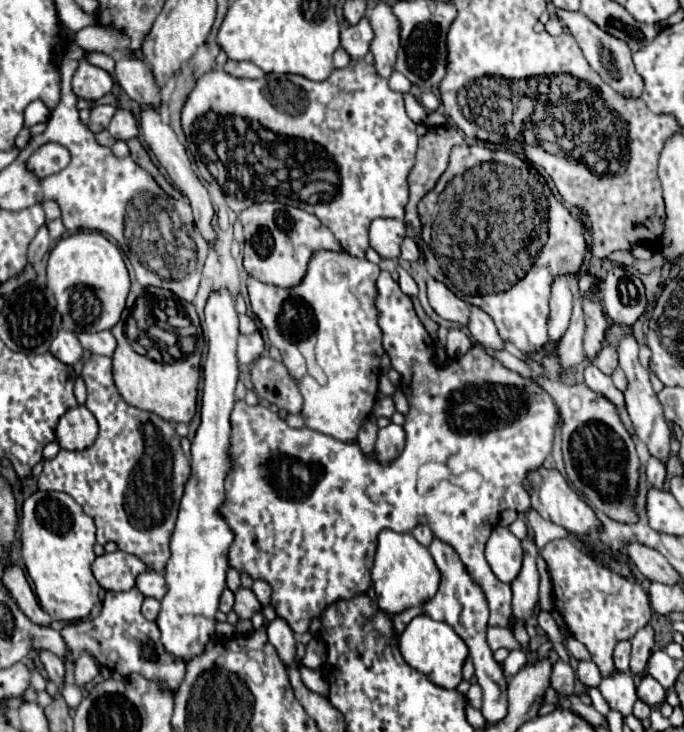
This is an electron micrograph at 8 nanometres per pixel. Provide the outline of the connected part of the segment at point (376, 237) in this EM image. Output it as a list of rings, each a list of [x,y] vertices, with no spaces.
[[[378,218],[370,224],[370,246],[380,254],[380,258],[396,260],[400,256],[400,244],[406,236],[402,220]]]

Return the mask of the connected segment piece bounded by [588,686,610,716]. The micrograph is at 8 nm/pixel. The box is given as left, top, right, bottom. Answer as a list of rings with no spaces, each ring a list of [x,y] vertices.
[[[588,688],[588,694],[590,694],[590,698],[592,698],[592,706],[600,712],[600,714],[608,714],[610,712],[610,706],[608,706],[608,702],[606,702],[606,698],[602,696],[602,692],[598,690],[598,688]]]

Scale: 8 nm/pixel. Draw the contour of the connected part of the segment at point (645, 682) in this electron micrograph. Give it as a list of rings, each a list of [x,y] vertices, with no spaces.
[[[644,674],[642,680],[636,686],[636,694],[642,702],[648,702],[650,706],[658,706],[658,704],[664,702],[666,690],[650,674]]]

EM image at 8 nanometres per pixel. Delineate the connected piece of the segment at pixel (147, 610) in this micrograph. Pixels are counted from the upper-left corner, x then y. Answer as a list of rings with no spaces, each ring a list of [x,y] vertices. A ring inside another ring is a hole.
[[[146,598],[142,604],[142,614],[146,620],[156,620],[160,612],[160,602],[156,598]]]

